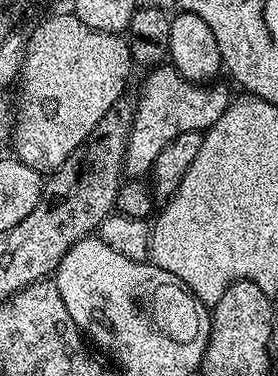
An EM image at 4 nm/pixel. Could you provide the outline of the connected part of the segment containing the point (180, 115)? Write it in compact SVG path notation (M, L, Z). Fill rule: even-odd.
M157 66L148 73L141 97L136 97L133 110L133 125L125 151L123 172L129 178L145 178L152 173L155 158L163 154L163 148L175 142L179 134L204 133L219 118L231 103L231 95L221 82L212 86L192 84L171 66Z

